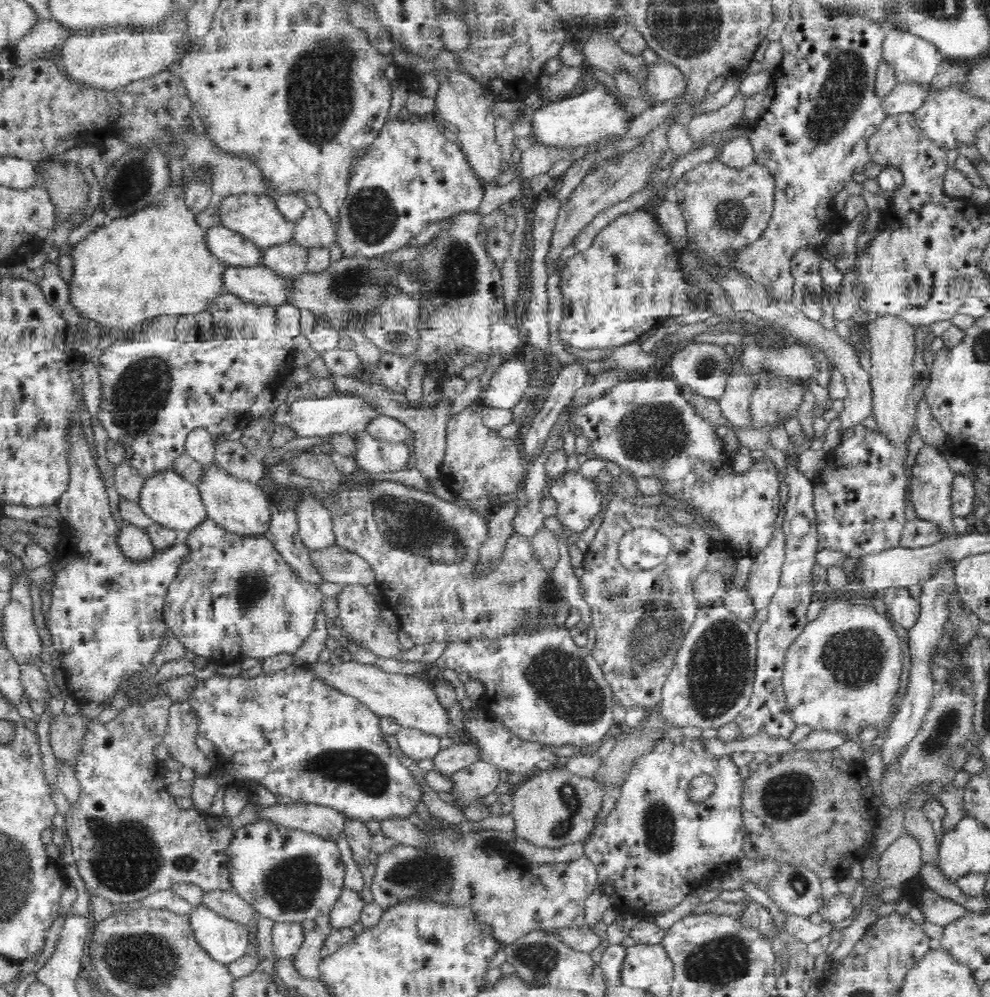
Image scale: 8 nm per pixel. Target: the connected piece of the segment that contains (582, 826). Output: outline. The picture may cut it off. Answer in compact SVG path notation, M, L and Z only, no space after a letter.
M563 763L546 771L536 771L511 792L513 808L510 814L515 822L514 834L539 847L560 848L582 842L596 826L606 791L601 782L593 777L580 776Z

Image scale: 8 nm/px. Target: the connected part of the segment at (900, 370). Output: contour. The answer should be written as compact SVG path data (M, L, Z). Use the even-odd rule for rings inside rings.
M884 314L864 323L867 328L867 346L871 352L870 380L874 393L874 416L877 430L888 436L896 445L908 445L912 428L916 420L916 401L912 395L914 388L914 354L916 345L916 328L904 317Z

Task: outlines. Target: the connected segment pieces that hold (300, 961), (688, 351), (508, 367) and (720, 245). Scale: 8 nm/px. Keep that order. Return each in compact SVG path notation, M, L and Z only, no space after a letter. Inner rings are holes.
M322 913L315 918L316 926L311 932L305 933L301 949L293 958L294 968L303 978L320 980L319 964L321 963L322 948L332 932L332 917L330 913Z
M688 342L682 350L671 355L670 366L673 378L679 385L690 387L692 392L706 398L719 399L725 391L728 378L728 366L731 358L724 346L712 343Z
M520 355L507 357L491 377L482 404L512 410L530 389L528 368Z
M712 160L711 162L704 162L696 166L694 169L686 172L682 178L680 178L675 185L675 192L677 196L677 203L684 213L684 218L686 218L686 222L688 223L688 246L687 248L693 253L693 256L697 259L698 265L704 268L723 268L724 271L735 270L734 266L736 266L736 261L734 261L734 257L738 256L744 248L751 246L754 244L756 240L760 240L760 236L763 236L764 230L768 228L768 224L770 224L770 218L772 218L772 212L774 210L774 194L776 192L776 177L774 177L773 171L766 164L759 164L755 162L746 166L746 168L731 168L726 164L720 162L720 160Z

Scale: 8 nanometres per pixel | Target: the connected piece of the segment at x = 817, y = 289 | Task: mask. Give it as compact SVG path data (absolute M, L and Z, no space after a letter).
M800 250L792 256L792 276L794 276L793 304L810 320L822 318L821 298L824 295L822 277L819 269L822 266L822 254L813 250Z

